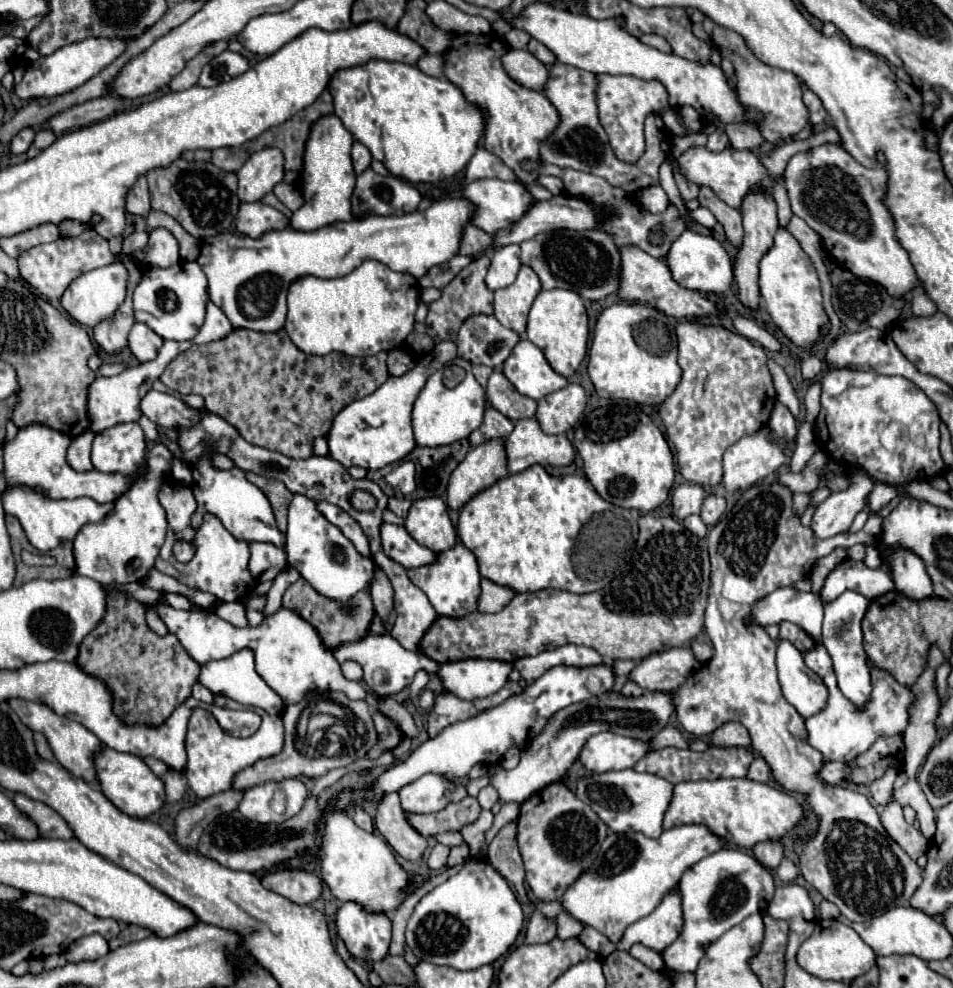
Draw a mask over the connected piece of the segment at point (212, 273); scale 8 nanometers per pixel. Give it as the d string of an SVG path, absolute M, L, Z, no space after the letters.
M443 198L423 212L335 222L333 226L311 232L283 228L269 230L255 240L235 232L221 232L201 242L197 264L209 280L209 300L225 312L233 328L277 332L285 324L285 290L293 280L307 274L317 278L345 276L365 258L421 278L431 266L445 264L459 254L461 234L469 224L469 214L473 214L473 206L465 198Z

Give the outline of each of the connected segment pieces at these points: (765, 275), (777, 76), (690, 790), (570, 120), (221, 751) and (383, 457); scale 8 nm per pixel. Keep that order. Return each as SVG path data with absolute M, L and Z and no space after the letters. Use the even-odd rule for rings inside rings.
M781 226L775 234L773 246L759 262L759 288L765 300L767 312L771 314L773 322L781 328L781 332L789 340L793 340L797 346L809 348L813 342L821 338L821 328L829 322L829 318L823 310L821 288L819 288L815 266L809 254L801 250L801 244L797 242L797 238Z
M705 18L703 22L705 30L711 32L713 44L719 48L721 54L725 54L733 66L735 66L735 80L737 80L737 92L743 104L753 106L755 110L765 114L765 122L759 124L759 130L763 138L769 144L777 144L779 140L789 140L793 134L799 134L809 124L809 110L805 102L801 100L801 82L793 72L785 72L781 68L767 66L761 62L745 44L743 36L739 36L733 30L727 30L719 24L715 24L711 18Z
M717 778L675 784L673 800L665 814L663 828L669 830L681 824L701 824L729 846L753 848L757 842L781 840L803 820L803 806L785 790L777 790L747 778Z
M555 62L547 70L549 70L549 78L543 86L543 94L557 108L559 124L557 124L557 130L553 130L553 134L549 134L549 138L545 138L545 142L541 142L537 162L525 162L525 166L521 166L521 168L535 172L537 166L555 164L561 168L581 170L581 172L589 172L589 174L605 178L611 186L623 188L627 194L635 194L641 188L659 184L657 158L661 164L671 152L671 144L669 144L669 136L667 136L669 130L661 122L661 116L651 114L651 120L645 120L645 144L647 144L645 154L635 164L625 164L615 158L615 154L609 146L607 134L599 124L597 104L595 104L595 86L597 86L595 74L579 70L575 66L561 64L561 62Z
M197 708L197 710L191 712L187 738L185 738L185 746L187 746L185 776L187 776L189 788L199 798L207 798L207 796L229 790L231 780L239 770L255 764L261 758L269 758L269 756L275 756L275 754L281 752L281 748L283 748L283 722L281 722L281 716L271 716L263 710L255 710L255 712L259 712L263 722L261 722L259 730L249 738L235 738L235 736L227 734L225 730L221 730L215 716L211 712L203 710L203 708Z
M431 352L403 376L389 376L387 382L379 386L373 394L345 406L333 418L327 434L329 456L341 462L343 466L361 466L365 470L379 470L387 464L405 458L415 448L415 438L411 430L413 402L421 388L425 386L427 378L443 366L445 364L439 362L437 352Z

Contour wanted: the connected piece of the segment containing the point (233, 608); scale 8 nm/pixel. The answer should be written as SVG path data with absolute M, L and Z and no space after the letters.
M223 602L219 608L215 608L215 614L227 622L231 622L233 626L237 628L245 628L249 622L247 622L247 616L245 616L245 606L239 604L239 602L233 602L233 604L227 604Z

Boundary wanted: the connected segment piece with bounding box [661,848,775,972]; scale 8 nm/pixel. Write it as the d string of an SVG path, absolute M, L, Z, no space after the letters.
M721 848L693 864L679 880L679 894L683 898L683 930L679 938L661 952L665 966L677 972L695 972L707 944L715 942L747 916L763 912L773 898L773 890L771 874L753 856L741 850Z

